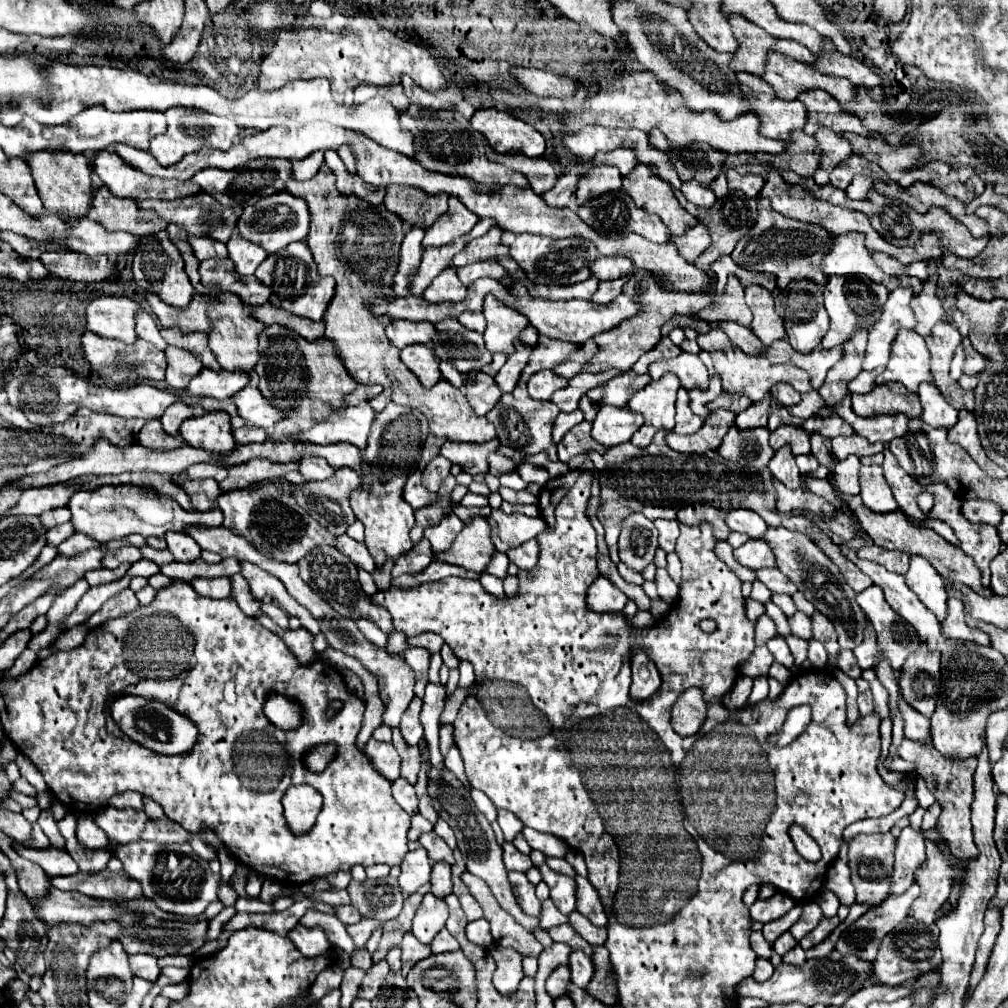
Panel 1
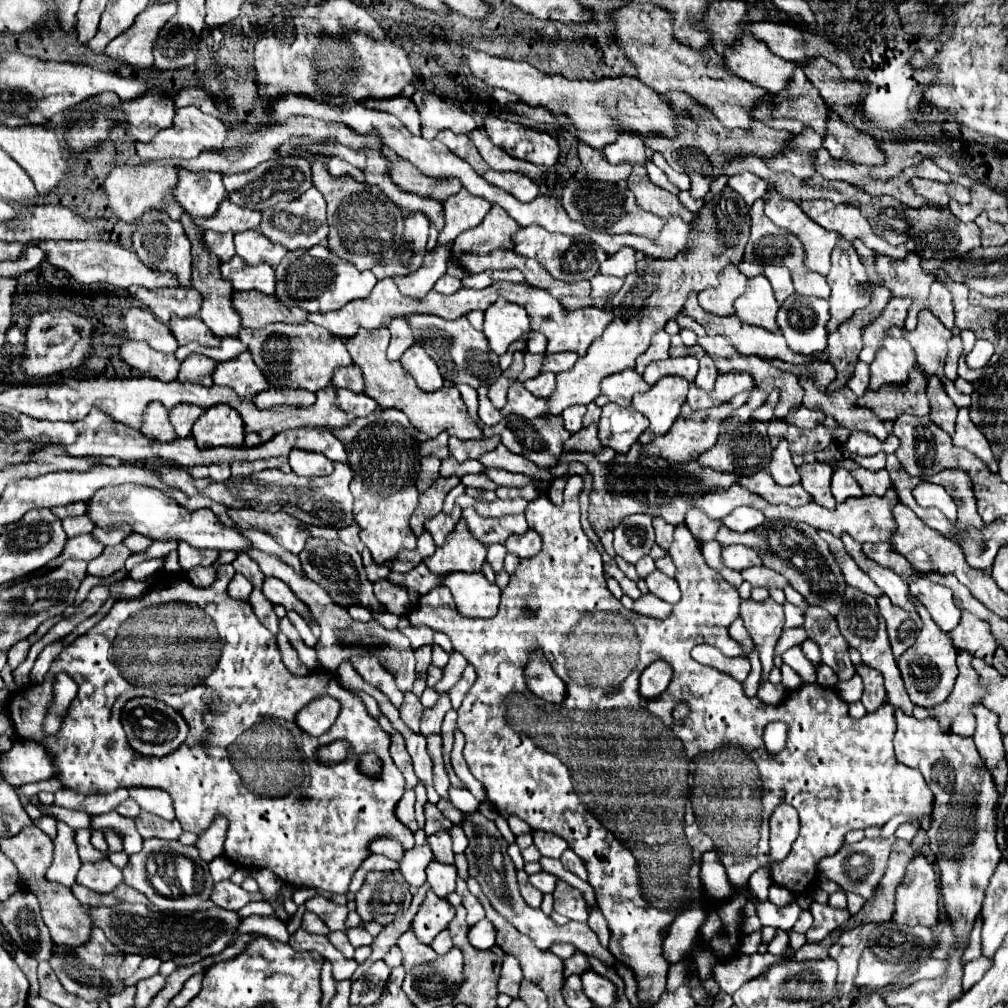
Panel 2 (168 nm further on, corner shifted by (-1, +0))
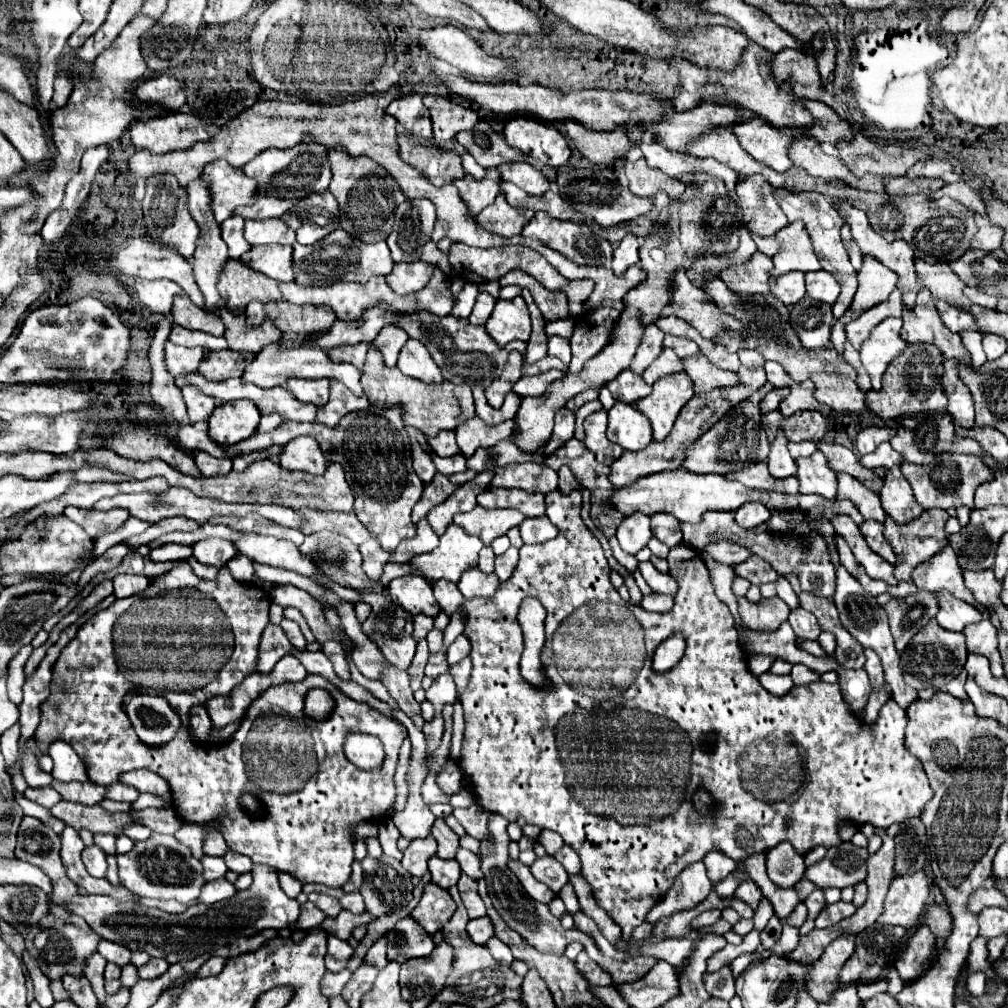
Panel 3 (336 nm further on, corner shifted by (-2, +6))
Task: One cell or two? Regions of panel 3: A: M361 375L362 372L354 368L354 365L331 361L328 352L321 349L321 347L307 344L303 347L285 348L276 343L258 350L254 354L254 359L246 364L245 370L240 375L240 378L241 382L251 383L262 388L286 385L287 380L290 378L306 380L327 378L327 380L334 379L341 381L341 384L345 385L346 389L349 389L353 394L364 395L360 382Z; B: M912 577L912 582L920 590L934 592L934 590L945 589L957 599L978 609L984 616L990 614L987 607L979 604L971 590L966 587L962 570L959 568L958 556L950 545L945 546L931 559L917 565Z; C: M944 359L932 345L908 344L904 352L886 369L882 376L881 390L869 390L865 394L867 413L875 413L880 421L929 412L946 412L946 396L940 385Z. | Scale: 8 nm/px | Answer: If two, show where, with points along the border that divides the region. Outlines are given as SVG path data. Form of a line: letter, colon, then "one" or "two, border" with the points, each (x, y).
A: one
B: one
C: one

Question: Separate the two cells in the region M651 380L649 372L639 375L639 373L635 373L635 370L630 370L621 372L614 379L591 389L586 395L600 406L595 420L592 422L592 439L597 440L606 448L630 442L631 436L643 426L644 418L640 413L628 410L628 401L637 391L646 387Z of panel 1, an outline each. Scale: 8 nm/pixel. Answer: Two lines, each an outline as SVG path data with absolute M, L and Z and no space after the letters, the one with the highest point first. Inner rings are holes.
M635 370L625 371L603 385L591 389L586 395L599 406L611 405L628 408L631 396L646 387L651 380L649 372L639 375L639 373L635 373Z
M603 405L592 422L591 437L608 448L630 442L631 436L643 426L644 418L640 413L628 408Z

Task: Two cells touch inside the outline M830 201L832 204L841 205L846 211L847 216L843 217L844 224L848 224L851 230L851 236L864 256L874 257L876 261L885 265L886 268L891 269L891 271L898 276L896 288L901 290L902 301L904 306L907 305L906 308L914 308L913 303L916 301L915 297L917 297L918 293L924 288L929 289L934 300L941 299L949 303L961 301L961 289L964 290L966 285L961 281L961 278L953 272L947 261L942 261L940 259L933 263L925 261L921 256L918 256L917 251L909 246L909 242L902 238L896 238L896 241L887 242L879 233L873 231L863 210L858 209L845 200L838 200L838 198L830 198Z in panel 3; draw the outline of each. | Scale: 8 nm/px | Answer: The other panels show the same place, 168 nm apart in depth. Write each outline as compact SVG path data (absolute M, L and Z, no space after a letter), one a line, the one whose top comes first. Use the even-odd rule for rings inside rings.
M830 198L830 201L832 204L841 205L841 207L846 211L847 216L843 217L844 224L848 224L848 227L851 230L851 236L860 248L860 251L862 251L864 256L874 257L876 261L885 265L886 268L891 269L891 271L898 276L896 288L899 288L902 292L902 301L904 306L907 305L906 308L914 308L913 303L916 301L915 297L917 297L918 293L925 288L924 283L916 273L915 260L918 256L917 251L913 250L912 247L909 246L909 242L902 238L896 238L896 241L887 242L887 240L879 235L879 233L873 231L873 228L871 228L869 220L867 220L867 216L863 210L858 209L845 200L838 200L838 198Z
M917 256L915 268L917 276L921 278L925 288L929 289L934 300L941 299L949 303L961 301L961 289L964 290L966 285L953 272L947 261L939 259L929 263Z

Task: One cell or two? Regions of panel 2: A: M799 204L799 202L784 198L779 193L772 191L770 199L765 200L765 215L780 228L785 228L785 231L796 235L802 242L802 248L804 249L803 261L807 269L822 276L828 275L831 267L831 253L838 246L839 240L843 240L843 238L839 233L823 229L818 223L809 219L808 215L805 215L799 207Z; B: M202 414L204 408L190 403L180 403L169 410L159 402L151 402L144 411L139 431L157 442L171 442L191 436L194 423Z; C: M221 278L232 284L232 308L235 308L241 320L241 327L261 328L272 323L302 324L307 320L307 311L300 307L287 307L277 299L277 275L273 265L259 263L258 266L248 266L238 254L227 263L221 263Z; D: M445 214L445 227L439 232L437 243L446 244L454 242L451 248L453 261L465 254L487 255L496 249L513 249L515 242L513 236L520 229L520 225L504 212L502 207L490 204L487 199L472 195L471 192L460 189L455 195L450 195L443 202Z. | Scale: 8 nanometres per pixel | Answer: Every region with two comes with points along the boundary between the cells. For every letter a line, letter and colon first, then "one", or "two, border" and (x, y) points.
A: one
B: two, border (169, 410), (168, 420), (177, 437)
C: two, border (233, 290), (254, 289), (262, 293), (274, 294)
D: two, border (493, 205), (476, 226), (467, 228), (452, 241)

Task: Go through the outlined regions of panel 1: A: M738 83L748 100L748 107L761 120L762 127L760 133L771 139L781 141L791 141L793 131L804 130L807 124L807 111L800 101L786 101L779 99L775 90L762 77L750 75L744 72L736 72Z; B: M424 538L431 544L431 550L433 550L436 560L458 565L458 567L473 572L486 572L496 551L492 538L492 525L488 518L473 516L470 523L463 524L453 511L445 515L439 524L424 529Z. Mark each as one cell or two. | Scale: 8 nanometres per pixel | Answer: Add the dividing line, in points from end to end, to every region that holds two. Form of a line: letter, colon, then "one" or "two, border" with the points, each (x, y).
A: one
B: two, border (464, 524), (450, 546), (434, 554)

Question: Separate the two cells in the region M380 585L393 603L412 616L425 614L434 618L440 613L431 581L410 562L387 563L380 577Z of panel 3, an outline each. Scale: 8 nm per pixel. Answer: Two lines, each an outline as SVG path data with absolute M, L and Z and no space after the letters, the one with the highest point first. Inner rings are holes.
M390 561L390 563L387 563L384 567L383 575L380 577L380 585L383 586L383 588L387 588L390 581L406 575L416 575L427 579L426 575L410 562L400 564Z
M406 575L389 582L385 591L393 603L412 616L425 614L436 617L440 613L431 581L416 575Z

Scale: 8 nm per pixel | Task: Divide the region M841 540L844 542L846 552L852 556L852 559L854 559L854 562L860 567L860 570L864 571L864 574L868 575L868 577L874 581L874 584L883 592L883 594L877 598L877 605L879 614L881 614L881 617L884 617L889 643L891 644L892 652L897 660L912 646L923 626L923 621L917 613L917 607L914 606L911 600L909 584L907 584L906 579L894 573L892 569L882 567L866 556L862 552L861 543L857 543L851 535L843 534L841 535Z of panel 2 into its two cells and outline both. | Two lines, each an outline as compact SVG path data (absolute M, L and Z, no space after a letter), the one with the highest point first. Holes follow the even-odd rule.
M843 534L841 540L844 542L846 552L852 556L860 570L874 581L874 584L882 590L883 595L889 597L893 605L901 607L906 612L917 612L917 607L911 600L909 584L906 579L894 573L892 569L887 569L887 567L882 567L872 561L862 552L861 543L857 543L851 535Z
M886 595L877 598L877 605L879 614L884 617L889 643L897 660L915 642L923 621L917 612L906 612L893 605Z

